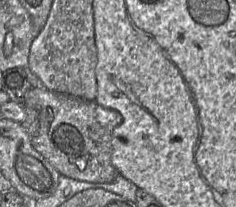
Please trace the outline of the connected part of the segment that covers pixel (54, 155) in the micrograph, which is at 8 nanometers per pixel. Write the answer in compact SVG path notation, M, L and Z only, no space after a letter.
M31 88L24 96L23 103L26 119L22 125L27 130L32 146L38 151L61 175L91 183L110 183L119 172L111 163L112 132L123 120L122 115L96 101L49 91L46 88Z

